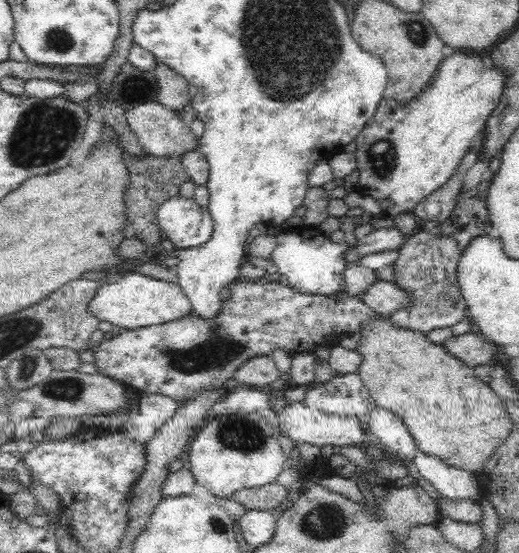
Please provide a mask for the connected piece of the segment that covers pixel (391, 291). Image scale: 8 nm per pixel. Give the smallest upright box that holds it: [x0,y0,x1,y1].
[360,281,414,316]

